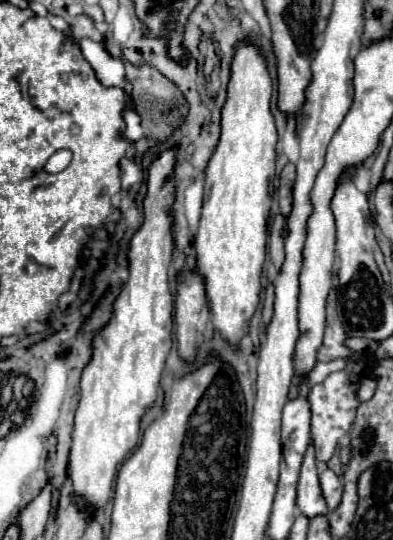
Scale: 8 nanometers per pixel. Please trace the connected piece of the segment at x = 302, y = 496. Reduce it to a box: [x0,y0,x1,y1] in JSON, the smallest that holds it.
[298,442,328,518]

